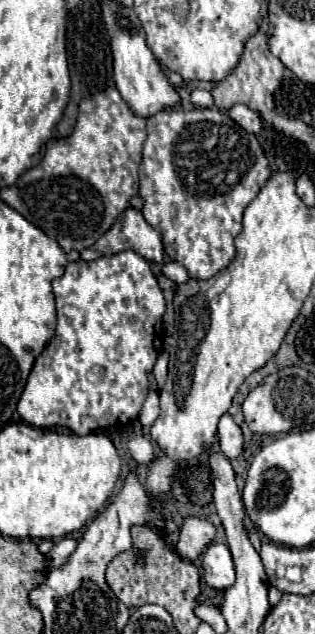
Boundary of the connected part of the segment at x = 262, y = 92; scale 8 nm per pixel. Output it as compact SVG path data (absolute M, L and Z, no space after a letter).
M257 31L247 43L245 43L245 49L243 49L243 55L239 59L239 63L235 65L235 69L223 79L219 81L213 89L211 89L211 95L213 95L213 101L215 105L221 109L221 111L227 111L231 105L235 103L245 103L249 109L253 109L255 113L261 115L263 123L273 123L275 119L275 103L273 103L273 93L275 89L281 85L281 79L283 79L283 63L271 55L269 51L269 45L267 45L267 35L263 31Z

